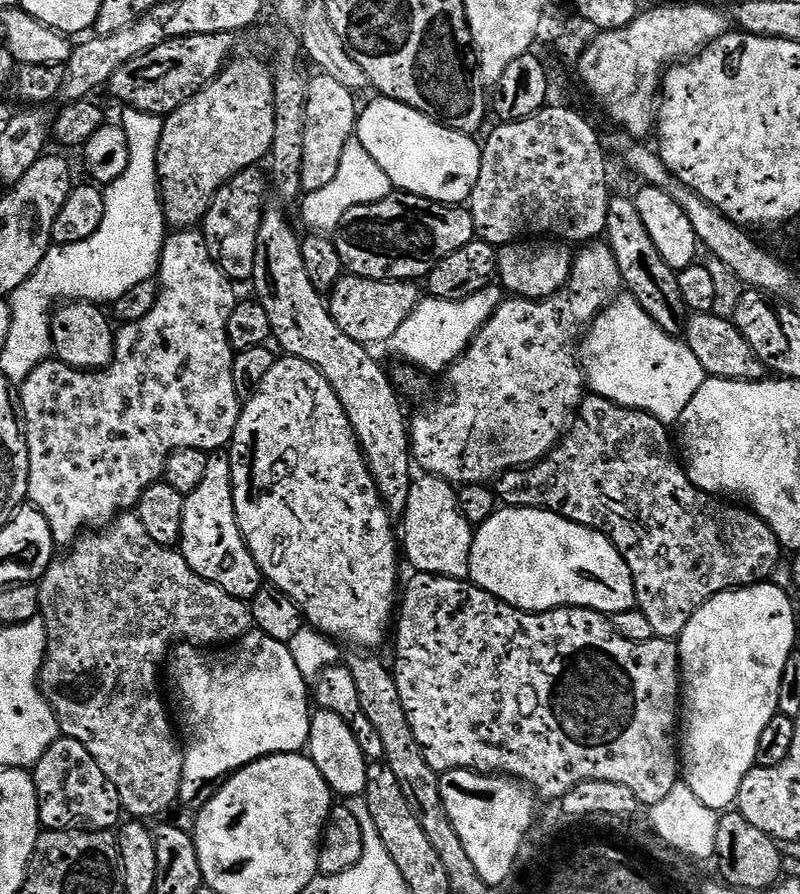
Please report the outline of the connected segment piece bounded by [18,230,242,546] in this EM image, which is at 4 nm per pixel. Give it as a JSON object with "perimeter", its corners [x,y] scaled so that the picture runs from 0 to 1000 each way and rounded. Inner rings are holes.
{"perimeter":[[[220,257],[206,267],[205,282],[200,285],[198,317],[201,321],[200,332],[193,347],[188,347],[183,356],[166,362],[156,362],[144,372],[145,402],[135,411],[124,414],[101,414],[89,412],[85,407],[76,407],[74,402],[61,400],[49,407],[24,431],[23,456],[28,462],[30,489],[35,496],[35,511],[38,512],[34,558],[39,567],[54,574],[63,584],[65,601],[69,602],[71,610],[89,610],[106,593],[124,592],[144,582],[156,570],[169,569],[180,549],[204,534],[205,522],[215,506],[220,506],[224,501],[246,501],[265,508],[271,503],[284,502],[289,498],[290,487],[300,470],[303,455],[303,444],[295,440],[290,417],[293,390],[290,384],[285,381],[288,351],[295,346],[298,339],[298,330],[295,331],[294,324],[290,323],[294,322],[291,314],[286,313],[270,295],[270,290],[265,287],[260,279],[254,258]]]}

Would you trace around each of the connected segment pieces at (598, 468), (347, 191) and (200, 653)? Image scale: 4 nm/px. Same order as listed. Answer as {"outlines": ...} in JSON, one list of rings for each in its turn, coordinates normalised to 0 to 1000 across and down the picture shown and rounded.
{"outlines":[[[[736,442],[705,491],[671,519],[629,529],[619,538],[618,549],[634,567],[684,568],[720,586],[755,596],[779,620],[790,639],[790,650],[795,652],[795,679],[808,687],[821,714],[844,717],[858,696],[863,696],[868,686],[888,669],[900,662],[914,662],[916,658],[935,658],[939,653],[959,650],[975,626],[978,610],[970,600],[963,604],[961,597],[950,613],[938,615],[940,604],[935,602],[935,579],[928,586],[930,591],[925,591],[920,569],[918,577],[910,579],[910,573],[903,566],[898,573],[896,556],[883,557],[883,550],[863,539],[856,520],[849,519],[840,507],[840,492],[834,482],[830,471],[810,461],[780,456],[755,443]]],[[[444,154],[428,168],[428,186],[423,186],[423,195],[418,195],[418,204],[403,208],[403,213],[393,213],[379,220],[380,246],[386,256],[400,262],[415,262],[430,249],[430,240],[449,228],[466,228],[478,221],[490,218],[493,211],[483,190],[463,177],[458,163]]],[[[324,705],[309,707],[301,716],[274,727],[261,727],[239,718],[226,718],[214,726],[208,739],[208,756],[220,768],[218,796],[223,802],[230,838],[226,900],[254,900],[265,894],[276,875],[320,850],[384,838],[383,819],[388,819],[390,812],[390,803],[383,803],[383,793],[388,791],[388,767],[378,767],[381,758],[373,756],[373,745],[368,745],[368,739],[356,717],[338,714]]]]}

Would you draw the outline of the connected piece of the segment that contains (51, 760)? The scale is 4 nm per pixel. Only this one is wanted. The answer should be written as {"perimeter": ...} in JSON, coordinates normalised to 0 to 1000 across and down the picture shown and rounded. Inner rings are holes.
{"perimeter":[[[73,826],[44,855],[40,869],[48,888],[50,919],[56,927],[66,931],[140,928],[151,921],[148,884],[143,875],[128,866],[128,857],[118,852],[113,839],[108,839],[103,830]]]}

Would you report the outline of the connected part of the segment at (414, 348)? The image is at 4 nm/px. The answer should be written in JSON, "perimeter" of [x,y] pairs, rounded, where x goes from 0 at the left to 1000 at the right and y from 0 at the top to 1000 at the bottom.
{"perimeter":[[[616,320],[598,324],[598,329],[588,329],[588,333],[576,336],[526,334],[524,342],[515,348],[513,356],[498,365],[490,375],[488,388],[501,394],[509,406],[520,408],[526,414],[535,412],[559,413],[583,393],[604,367],[611,356],[623,347],[628,338],[626,323]]]}

